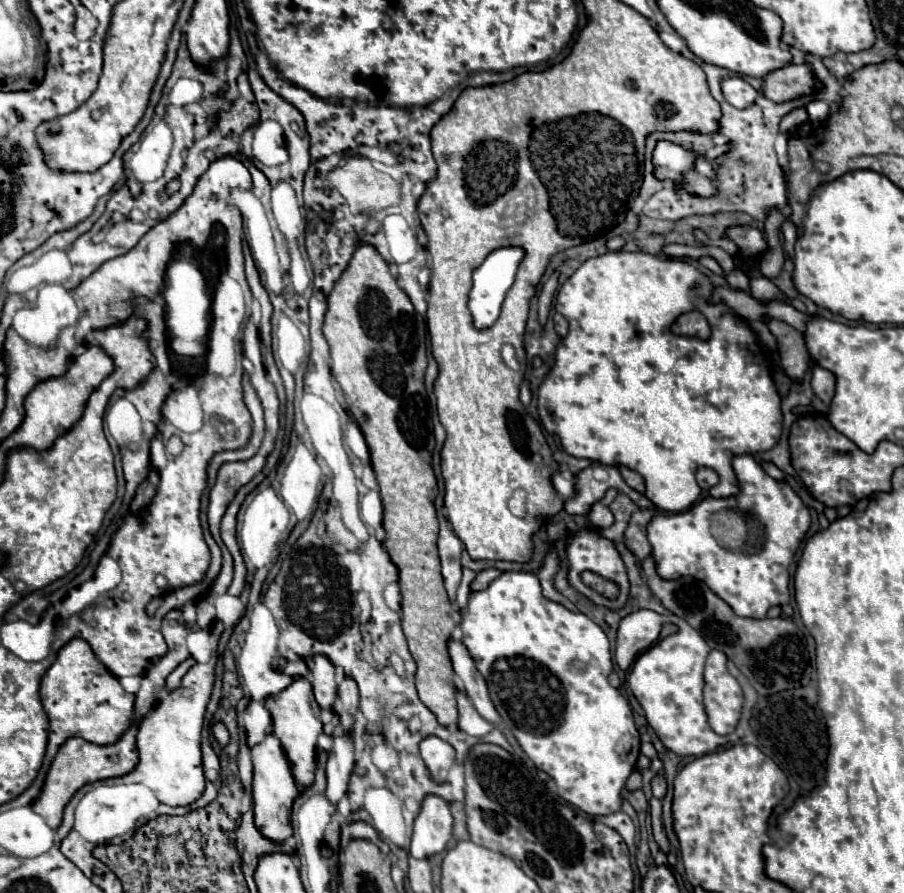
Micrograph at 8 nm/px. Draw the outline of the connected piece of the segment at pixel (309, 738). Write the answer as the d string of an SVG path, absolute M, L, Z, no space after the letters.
M293 683L287 689L283 689L281 693L269 697L265 703L271 717L273 717L273 733L281 741L283 751L285 751L289 765L291 765L291 773L303 789L313 785L317 737L323 733L323 723L313 715L311 699L313 699L313 691L311 691L309 683Z

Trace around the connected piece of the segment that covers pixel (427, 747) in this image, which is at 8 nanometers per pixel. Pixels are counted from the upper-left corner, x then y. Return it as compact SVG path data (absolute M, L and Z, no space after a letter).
M427 737L421 741L421 757L435 783L445 783L451 765L455 763L455 749L439 737Z

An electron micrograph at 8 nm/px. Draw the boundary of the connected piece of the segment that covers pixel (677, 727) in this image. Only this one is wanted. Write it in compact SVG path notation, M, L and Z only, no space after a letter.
M667 613L663 619L675 623L679 627L679 631L661 639L661 641L657 641L651 649L647 649L647 653L641 653L637 657L631 673L629 673L629 679L627 679L633 695L637 697L637 701L641 703L641 707L645 711L645 719L649 721L653 731L657 733L659 741L669 751L673 751L681 757L689 757L689 755L699 757L699 755L705 755L705 753L713 753L717 747L739 741L743 737L745 729L749 727L751 709L757 703L755 689L751 687L747 677L743 677L743 673L729 660L727 663L729 672L737 673L735 679L745 689L745 705L743 705L743 717L737 725L737 731L731 733L731 735L725 735L725 737L717 735L709 727L707 713L703 711L703 665L705 665L705 659L707 659L707 653L709 653L709 645L681 617L675 617L673 613Z

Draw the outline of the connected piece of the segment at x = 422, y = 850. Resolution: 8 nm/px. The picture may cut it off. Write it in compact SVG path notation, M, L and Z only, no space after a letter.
M437 795L423 799L421 813L415 819L413 837L411 837L411 855L415 859L427 859L445 849L451 839L453 817L449 803Z

